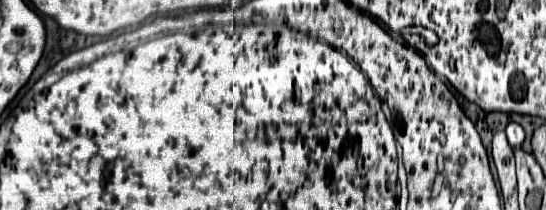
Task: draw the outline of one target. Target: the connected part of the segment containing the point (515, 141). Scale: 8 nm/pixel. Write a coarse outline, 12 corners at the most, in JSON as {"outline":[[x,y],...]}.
{"outline":[[515,122],[507,124],[505,134],[513,148],[521,146],[525,132]]}

